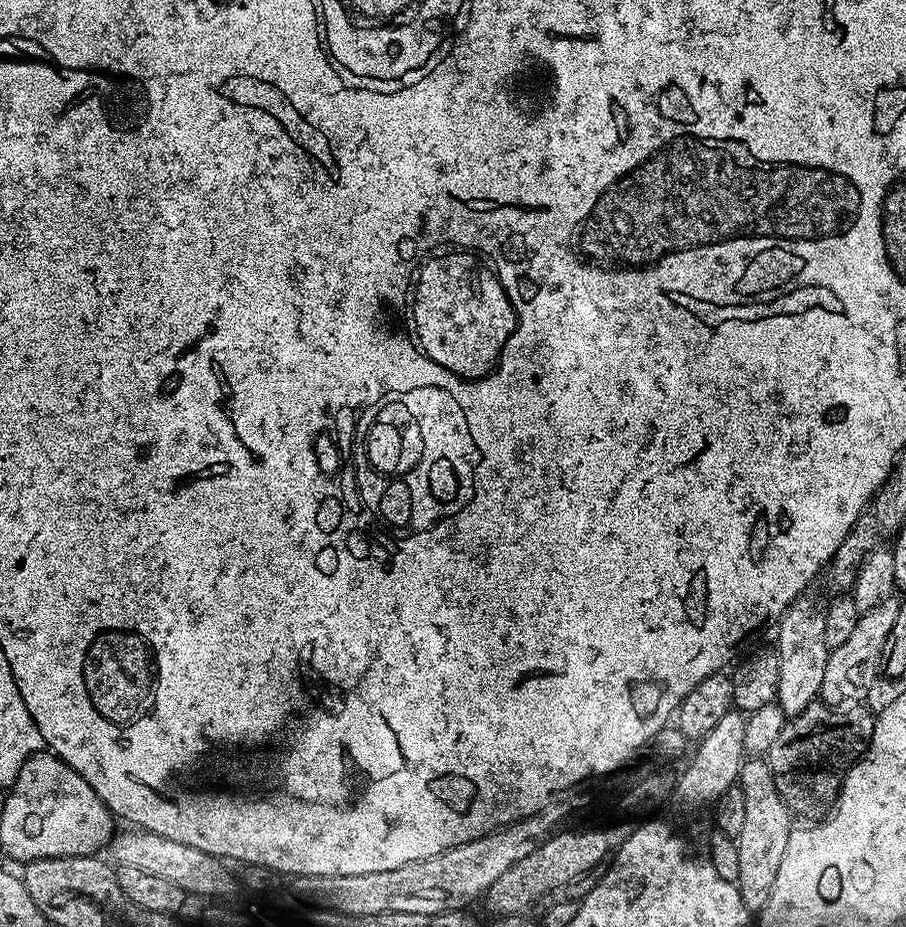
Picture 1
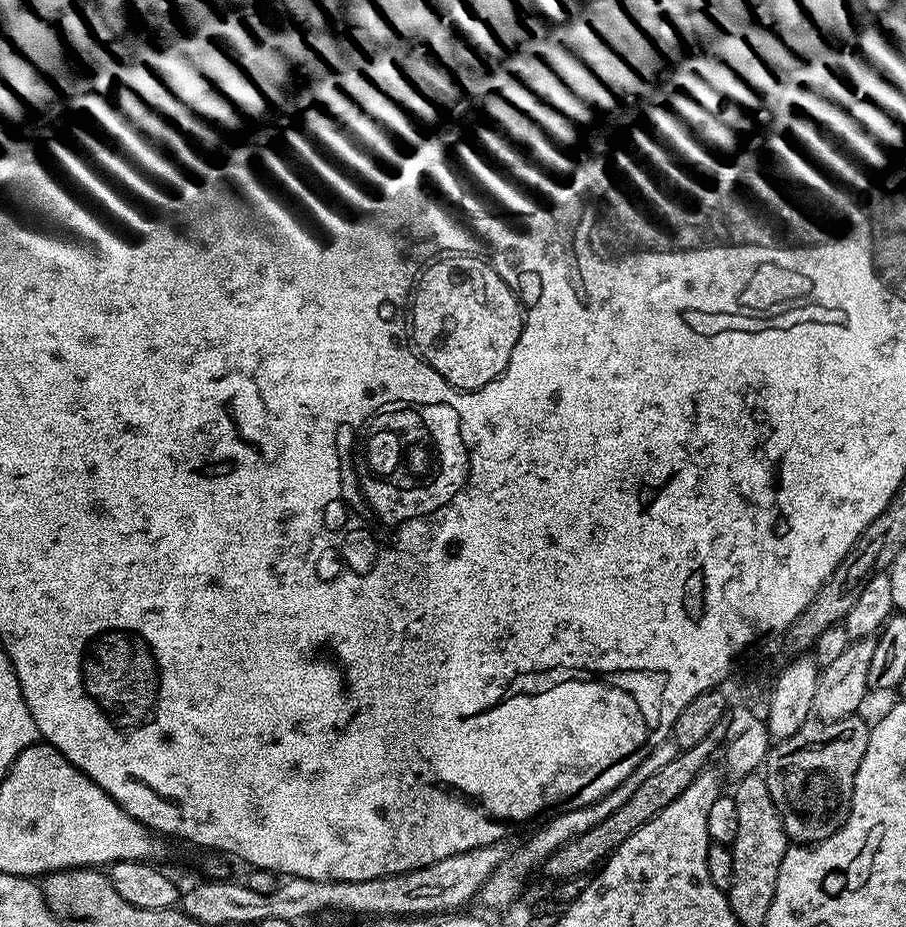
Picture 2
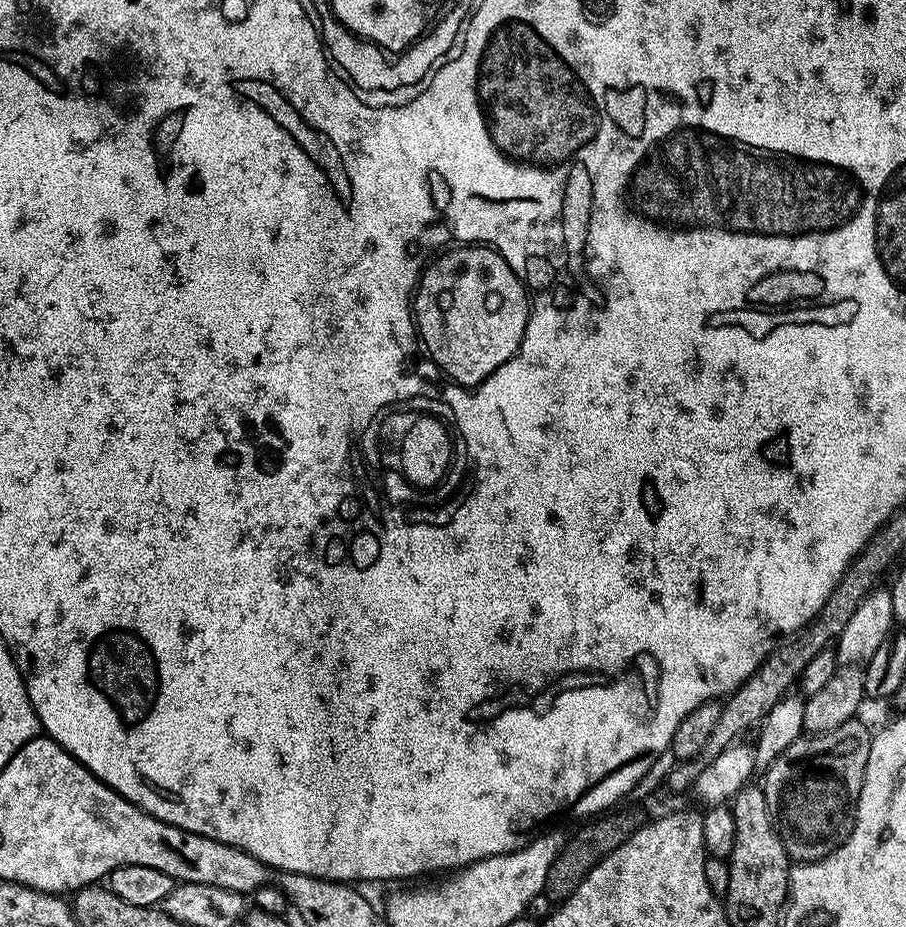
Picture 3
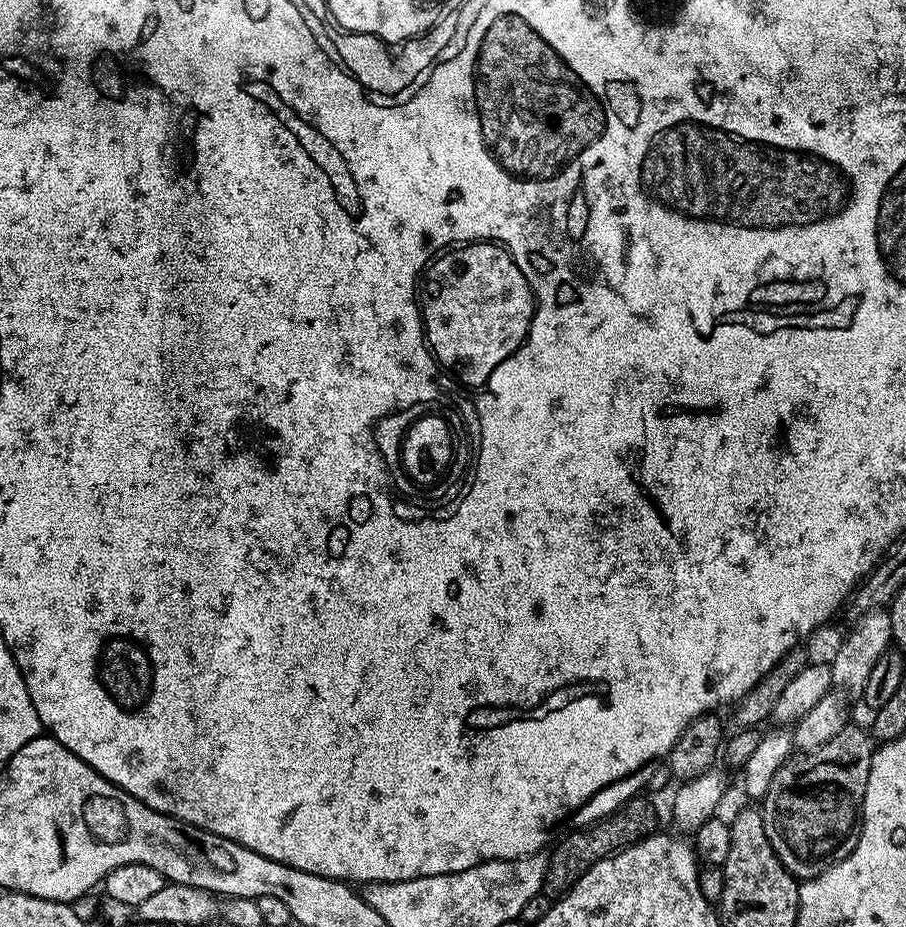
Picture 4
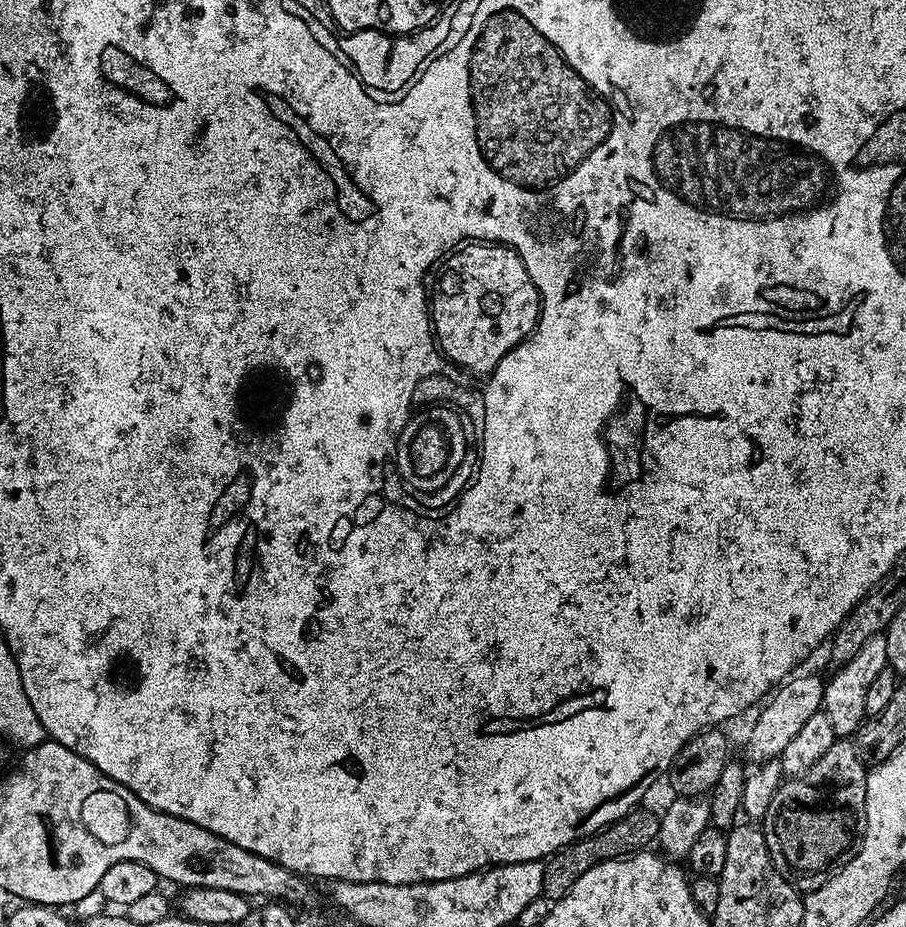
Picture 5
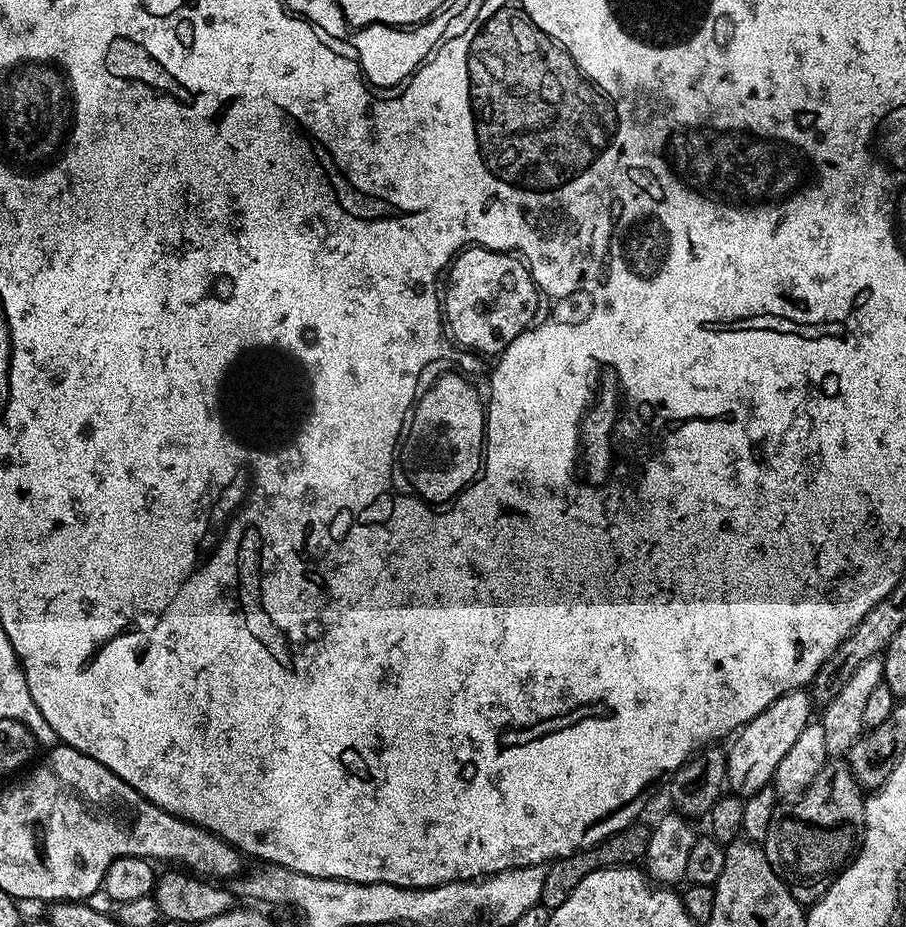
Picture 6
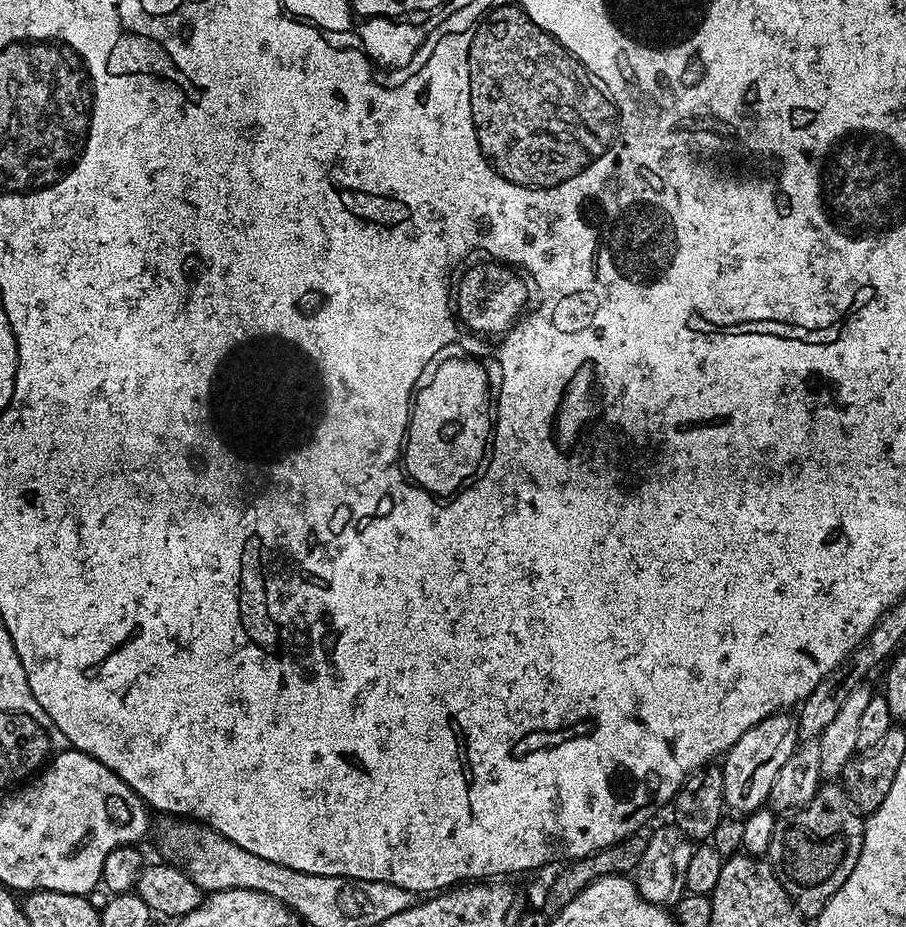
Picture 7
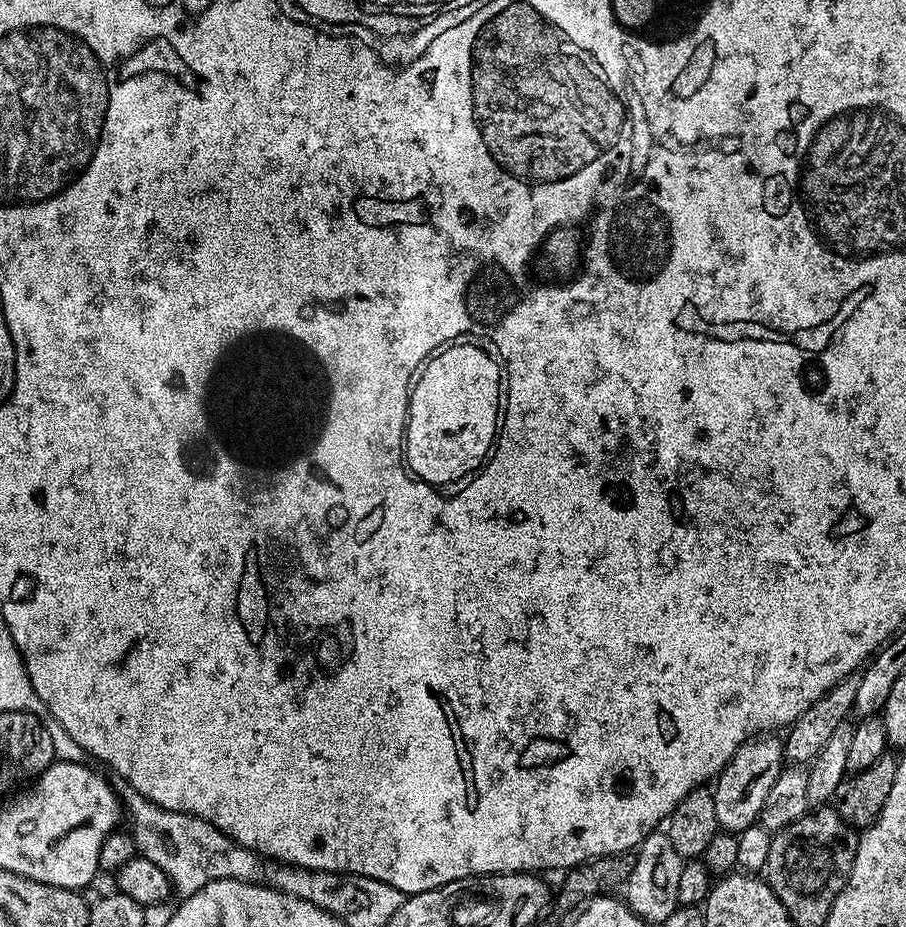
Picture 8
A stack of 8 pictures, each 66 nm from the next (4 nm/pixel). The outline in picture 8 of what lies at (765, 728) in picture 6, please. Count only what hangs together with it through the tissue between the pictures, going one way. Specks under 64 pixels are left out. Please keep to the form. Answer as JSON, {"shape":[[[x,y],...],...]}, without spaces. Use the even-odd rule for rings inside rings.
{"shape":[[[761,734],[747,740],[736,751],[734,758],[730,758],[728,765],[715,777],[716,788],[711,789],[714,811],[723,831],[739,834],[759,821],[766,794],[770,794],[770,786],[774,786],[784,763],[784,745],[776,734]]]}

